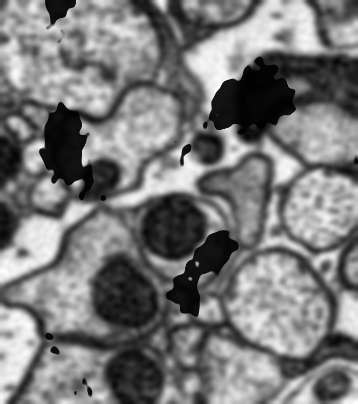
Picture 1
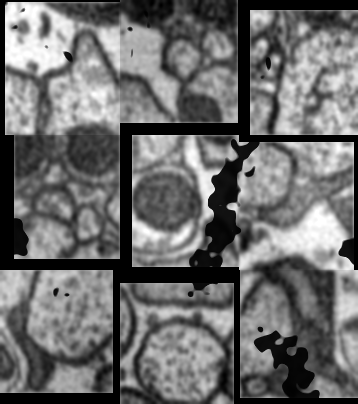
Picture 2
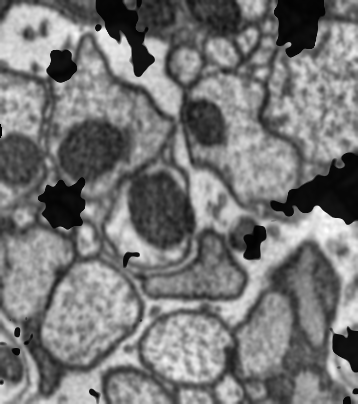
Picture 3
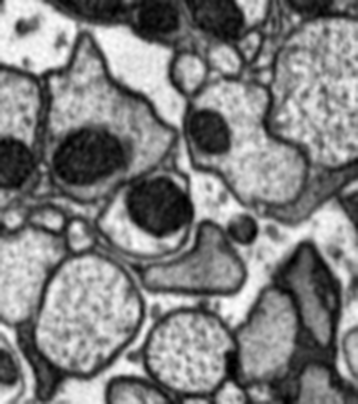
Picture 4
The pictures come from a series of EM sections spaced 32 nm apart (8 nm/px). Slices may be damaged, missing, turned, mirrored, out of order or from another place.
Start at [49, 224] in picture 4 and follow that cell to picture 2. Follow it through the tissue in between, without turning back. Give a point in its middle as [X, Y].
[56, 202]

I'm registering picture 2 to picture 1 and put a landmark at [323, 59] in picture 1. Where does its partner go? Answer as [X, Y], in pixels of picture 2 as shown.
[329, 324]

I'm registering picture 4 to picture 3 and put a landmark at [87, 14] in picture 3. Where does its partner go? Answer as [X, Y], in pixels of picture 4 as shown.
[83, 11]

